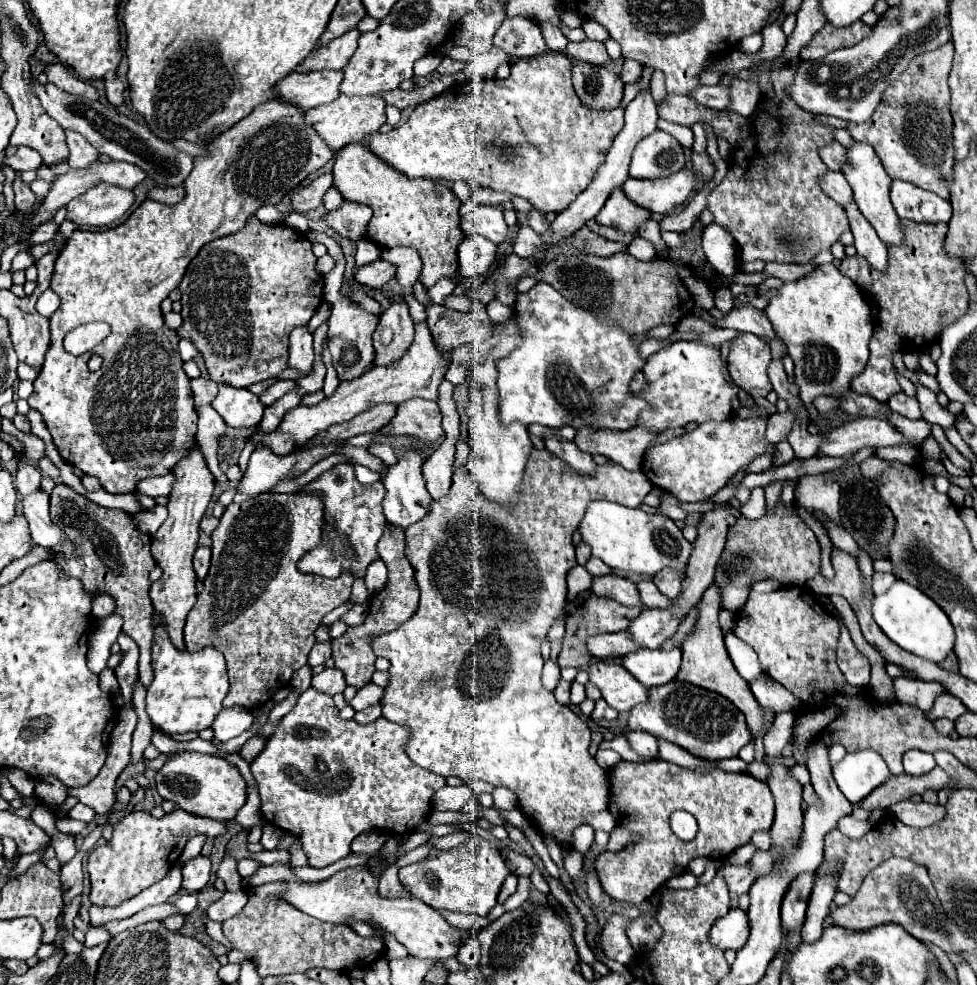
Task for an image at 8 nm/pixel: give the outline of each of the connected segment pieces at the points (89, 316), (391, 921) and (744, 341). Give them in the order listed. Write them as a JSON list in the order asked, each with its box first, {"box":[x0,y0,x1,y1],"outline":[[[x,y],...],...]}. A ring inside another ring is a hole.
[{"box":[28,100,334,492],"outline":[[[268,100],[256,106],[252,114],[214,140],[208,156],[194,160],[194,168],[184,182],[186,198],[182,202],[166,206],[148,198],[124,224],[100,232],[74,230],[60,250],[50,288],[62,298],[62,304],[50,318],[50,348],[34,380],[34,392],[28,404],[42,414],[60,456],[82,472],[100,478],[106,492],[134,492],[138,480],[170,474],[188,448],[196,446],[198,416],[192,404],[190,378],[182,368],[184,360],[178,352],[180,336],[164,324],[160,302],[178,288],[190,260],[204,244],[244,228],[246,220],[260,206],[280,204],[284,194],[298,188],[302,180],[320,170],[334,156],[314,128],[304,128],[304,114],[306,112],[300,112],[300,108],[280,104],[280,100]],[[228,200],[234,200],[236,206],[230,206]],[[94,320],[108,322],[112,326],[110,336],[98,348],[82,356],[68,354],[62,346],[64,336],[72,328]],[[94,354],[102,356],[104,362],[100,370],[90,372],[88,360]]]},{"box":[286,866,470,960],"outline":[[[358,866],[358,868],[348,868],[338,874],[334,874],[330,880],[324,882],[314,882],[314,884],[294,884],[286,882],[288,892],[286,900],[298,908],[304,914],[310,914],[318,920],[334,922],[334,924],[346,924],[348,918],[358,918],[358,920],[374,920],[380,926],[384,926],[388,932],[392,932],[400,944],[408,948],[412,956],[420,958],[434,958],[434,960],[444,960],[450,956],[456,956],[460,950],[460,944],[470,936],[466,930],[450,926],[440,912],[428,908],[420,900],[412,898],[396,898],[396,900],[386,900],[380,898],[378,894],[378,878],[374,878],[368,870],[368,866]]]},{"box":[728,332,772,398],"outline":[[[742,332],[732,340],[732,350],[728,354],[728,372],[736,386],[746,390],[752,398],[766,396],[772,390],[766,368],[772,358],[770,346],[748,332]]]}]

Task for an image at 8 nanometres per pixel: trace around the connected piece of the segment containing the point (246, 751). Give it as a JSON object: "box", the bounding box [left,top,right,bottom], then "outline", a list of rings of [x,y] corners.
{"box":[240,736,266,762],"outline":[[[256,736],[256,738],[250,738],[242,748],[240,748],[240,756],[246,760],[246,762],[250,762],[252,758],[256,758],[262,750],[264,750],[264,744],[266,744],[266,740],[264,738],[260,738],[260,736]]]}

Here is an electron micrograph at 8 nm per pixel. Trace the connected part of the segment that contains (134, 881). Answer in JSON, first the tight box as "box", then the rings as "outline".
{"box":[88,808,226,908],"outline":[[[176,808],[172,814],[166,814],[166,816],[158,818],[158,820],[152,818],[148,812],[130,812],[130,814],[126,814],[118,824],[114,824],[112,840],[106,846],[94,848],[90,852],[90,856],[88,856],[88,874],[90,874],[90,882],[92,882],[92,892],[90,892],[92,904],[94,906],[110,906],[110,908],[120,906],[122,902],[126,902],[132,896],[140,894],[144,888],[152,886],[154,882],[160,882],[168,874],[168,870],[178,862],[178,858],[180,858],[186,842],[192,836],[204,834],[208,838],[214,838],[214,836],[222,834],[224,830],[226,828],[224,828],[222,822],[208,820],[208,818],[200,818],[200,816],[192,816],[192,814],[188,814],[188,812],[180,810],[180,808]]]}

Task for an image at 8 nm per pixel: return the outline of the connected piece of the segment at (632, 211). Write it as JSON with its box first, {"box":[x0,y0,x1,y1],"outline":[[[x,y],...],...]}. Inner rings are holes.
{"box":[596,188,650,236],"outline":[[[616,188],[604,208],[596,214],[596,222],[602,226],[612,226],[624,234],[638,236],[640,224],[644,224],[650,218],[650,212],[636,206],[632,200],[628,200],[622,192],[622,188]]]}

